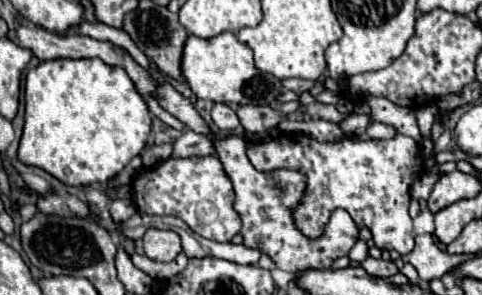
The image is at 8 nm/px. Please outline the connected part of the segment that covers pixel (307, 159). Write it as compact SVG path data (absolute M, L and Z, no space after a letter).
M280 134L278 138L272 138L268 142L256 142L248 144L246 148L248 160L252 166L260 172L272 172L272 170L296 170L306 176L306 190L302 196L302 202L292 210L294 222L298 230L316 240L322 236L324 226L330 220L330 214L336 208L346 208L346 212L352 216L354 224L358 228L368 228L372 232L374 244L380 250L396 250L402 256L412 252L414 248L414 230L412 230L412 218L408 214L410 204L410 184L424 174L424 158L420 154L420 146L414 138L396 134L392 140L354 140L354 138L342 138L336 142L318 142L308 136L298 134Z

